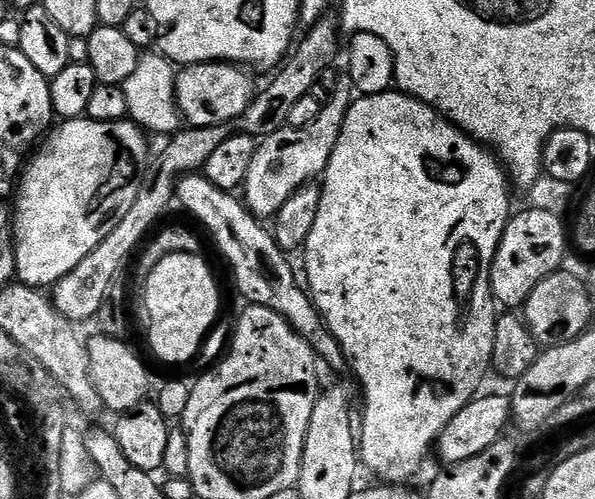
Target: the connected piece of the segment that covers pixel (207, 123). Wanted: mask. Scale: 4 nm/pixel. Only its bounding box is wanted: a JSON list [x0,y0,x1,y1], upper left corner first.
[176,63,258,128]

